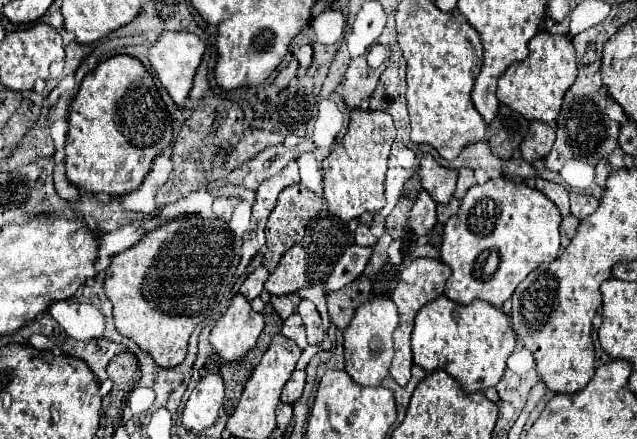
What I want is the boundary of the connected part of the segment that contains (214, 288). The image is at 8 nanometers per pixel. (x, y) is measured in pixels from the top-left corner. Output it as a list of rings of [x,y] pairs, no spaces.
[[[185,217],[145,233],[137,245],[115,255],[105,271],[105,293],[113,305],[115,329],[135,341],[141,351],[149,353],[159,367],[177,367],[187,355],[187,341],[193,329],[219,307],[227,287],[231,289],[239,255],[241,239],[237,239],[221,219]]]

